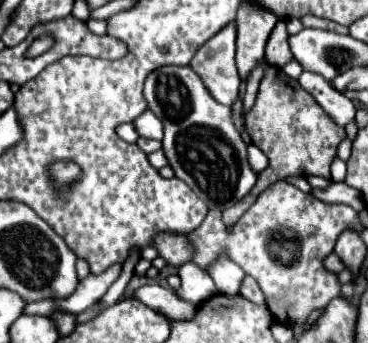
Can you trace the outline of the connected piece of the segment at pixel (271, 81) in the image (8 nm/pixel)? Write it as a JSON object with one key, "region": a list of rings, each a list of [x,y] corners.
{"region":[[[275,65],[265,67],[257,101],[249,115],[245,117],[245,125],[253,145],[257,145],[267,155],[269,165],[263,173],[259,173],[257,183],[253,185],[251,193],[247,193],[247,197],[243,197],[243,201],[237,201],[233,207],[223,211],[225,227],[235,225],[235,221],[239,221],[239,217],[253,205],[257,195],[279,179],[309,175],[331,179],[329,167],[337,157],[339,143],[345,139],[345,129],[335,125],[335,121],[327,117],[327,113],[317,105],[317,101],[295,79],[287,77],[281,71],[281,67]]]}

